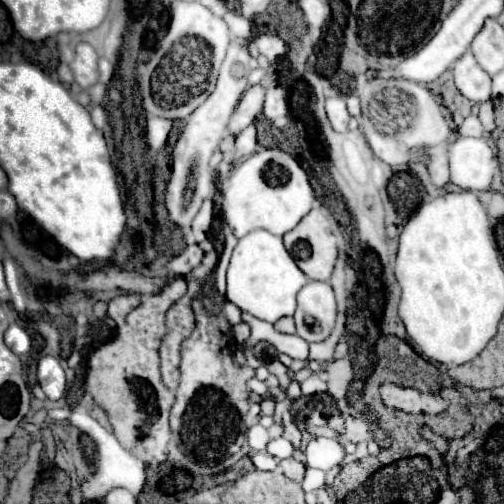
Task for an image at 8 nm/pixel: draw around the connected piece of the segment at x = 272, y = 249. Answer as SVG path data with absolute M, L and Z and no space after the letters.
M254 229L246 233L246 237L242 237L234 247L226 281L226 299L230 303L262 321L276 323L280 317L294 315L296 295L308 283L308 277L298 269L294 257L286 251L284 235L274 235L266 229Z

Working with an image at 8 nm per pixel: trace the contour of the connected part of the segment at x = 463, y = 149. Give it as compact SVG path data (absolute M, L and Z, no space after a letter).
M460 137L450 149L450 181L468 191L486 191L500 163L486 137Z

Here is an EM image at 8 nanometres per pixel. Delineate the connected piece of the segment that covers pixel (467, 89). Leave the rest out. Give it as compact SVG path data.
M464 53L452 69L454 75L454 83L458 87L458 91L468 97L470 101L476 103L484 103L490 99L490 75L478 65L478 61L474 59L472 53Z

